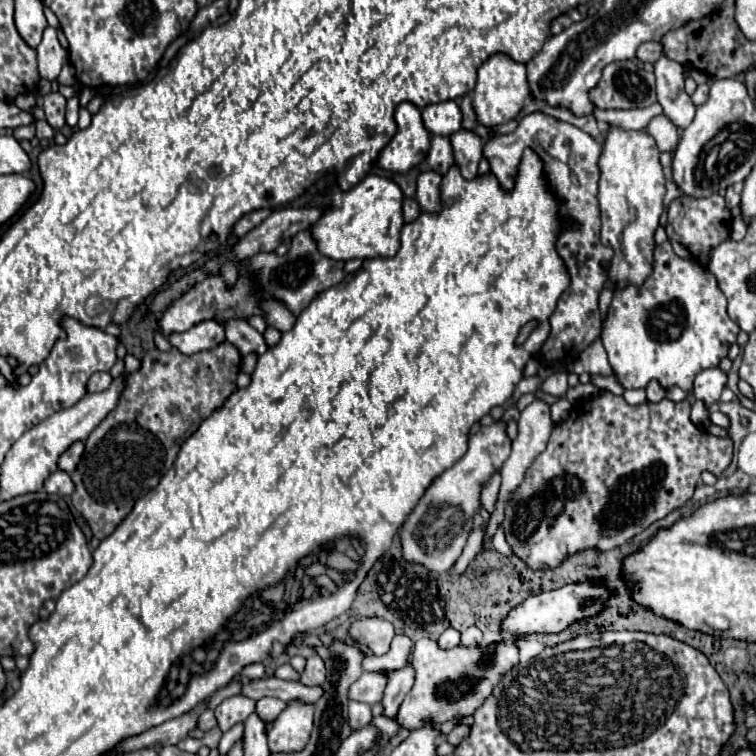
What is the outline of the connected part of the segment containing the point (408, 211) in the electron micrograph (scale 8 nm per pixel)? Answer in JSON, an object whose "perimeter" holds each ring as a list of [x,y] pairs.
{"perimeter":[[[404,199],[404,221],[412,223],[412,219],[418,219],[418,215],[420,215],[420,207],[416,199]]]}

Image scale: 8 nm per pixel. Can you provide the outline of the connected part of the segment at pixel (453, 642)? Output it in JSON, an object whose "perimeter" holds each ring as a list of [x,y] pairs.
{"perimeter":[[[446,629],[440,639],[438,639],[438,647],[440,649],[452,649],[460,643],[460,633],[456,629]]]}

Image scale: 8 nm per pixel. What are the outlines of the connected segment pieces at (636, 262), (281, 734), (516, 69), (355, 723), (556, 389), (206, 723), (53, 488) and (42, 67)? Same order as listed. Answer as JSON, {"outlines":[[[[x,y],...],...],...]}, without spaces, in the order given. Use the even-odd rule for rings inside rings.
{"outlines":[[[[616,125],[608,127],[604,151],[598,161],[598,201],[602,213],[602,243],[614,249],[614,259],[608,263],[608,277],[616,287],[624,287],[628,281],[640,285],[652,273],[654,231],[664,211],[662,199],[666,193],[658,155],[660,151],[646,131],[626,131]]],[[[292,701],[288,707],[278,715],[272,729],[268,731],[268,747],[272,753],[280,751],[300,751],[312,731],[312,703]]],[[[498,53],[498,55],[492,55],[488,61],[484,61],[482,67],[478,69],[478,83],[472,91],[472,107],[474,107],[476,119],[484,127],[494,129],[496,125],[502,125],[514,119],[520,113],[528,95],[530,95],[530,89],[526,83],[526,65],[514,63],[510,57]]],[[[350,701],[350,725],[352,729],[360,729],[370,725],[372,721],[372,709],[368,703],[360,703],[360,701]]],[[[556,371],[556,373],[548,375],[546,379],[542,379],[538,391],[544,391],[544,393],[556,395],[556,397],[562,397],[566,393],[566,389],[568,389],[566,377],[568,377],[568,371]]],[[[206,709],[202,715],[200,715],[200,721],[198,721],[198,727],[202,729],[202,731],[210,731],[210,729],[214,729],[218,725],[218,721],[216,721],[216,717],[214,717],[214,713],[210,711],[210,709]]],[[[54,471],[52,475],[48,475],[48,479],[44,481],[44,491],[46,493],[56,493],[56,495],[70,495],[74,491],[74,483],[70,479],[68,473],[64,471]]],[[[48,25],[44,29],[42,43],[36,47],[36,51],[38,51],[38,71],[40,71],[40,77],[54,81],[60,75],[62,65],[68,61],[68,53],[60,45],[54,27]]]]}

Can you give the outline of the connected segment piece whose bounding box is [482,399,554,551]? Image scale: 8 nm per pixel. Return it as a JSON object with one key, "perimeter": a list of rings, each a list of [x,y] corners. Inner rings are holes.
{"perimeter":[[[536,399],[534,403],[530,403],[522,411],[522,415],[518,419],[518,437],[512,441],[512,453],[510,453],[508,461],[502,465],[502,471],[500,471],[502,487],[500,487],[500,495],[498,495],[498,501],[496,501],[496,511],[490,513],[490,519],[486,523],[486,537],[484,537],[484,543],[482,543],[482,551],[486,551],[490,547],[488,543],[492,541],[496,529],[504,521],[504,507],[508,507],[508,499],[512,499],[512,491],[516,491],[516,487],[520,487],[520,483],[524,481],[524,471],[528,471],[528,467],[534,463],[536,455],[540,455],[540,451],[544,451],[544,447],[548,443],[548,437],[552,433],[552,427],[554,427],[554,421],[550,417],[550,407],[546,403]]]}

